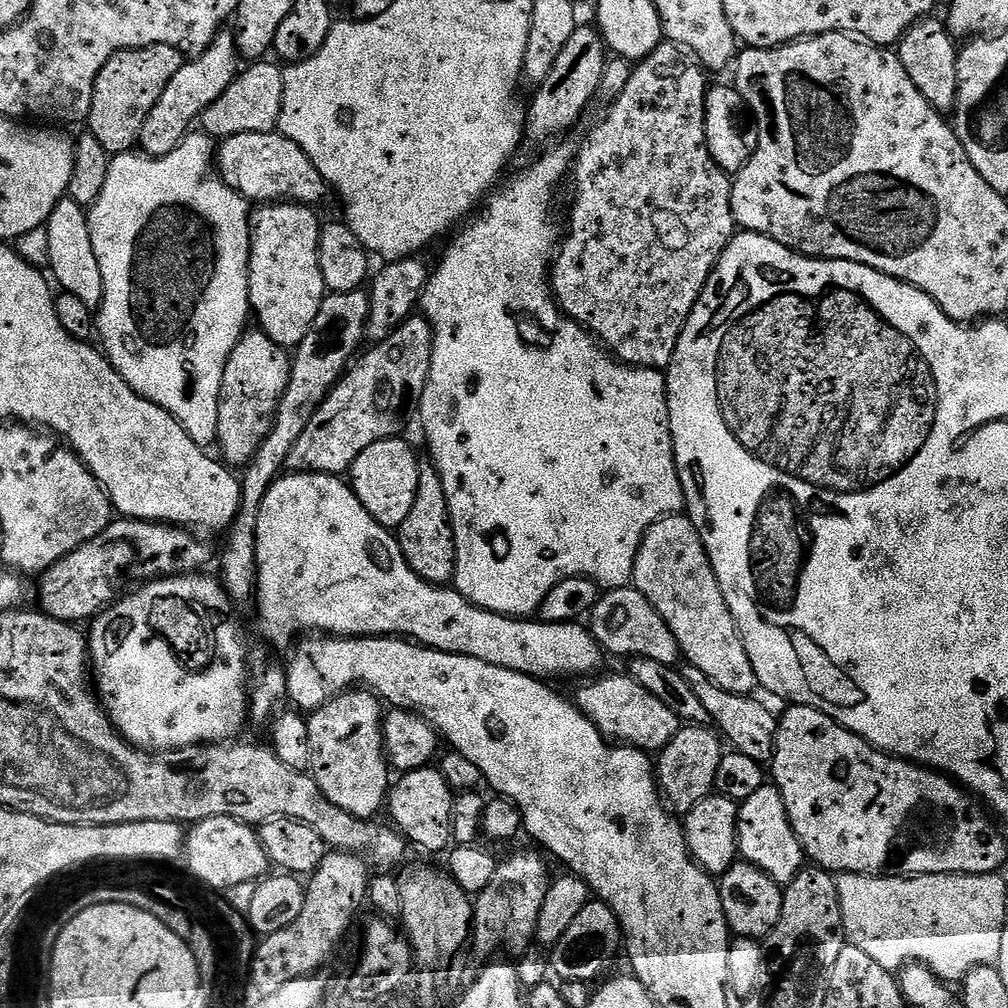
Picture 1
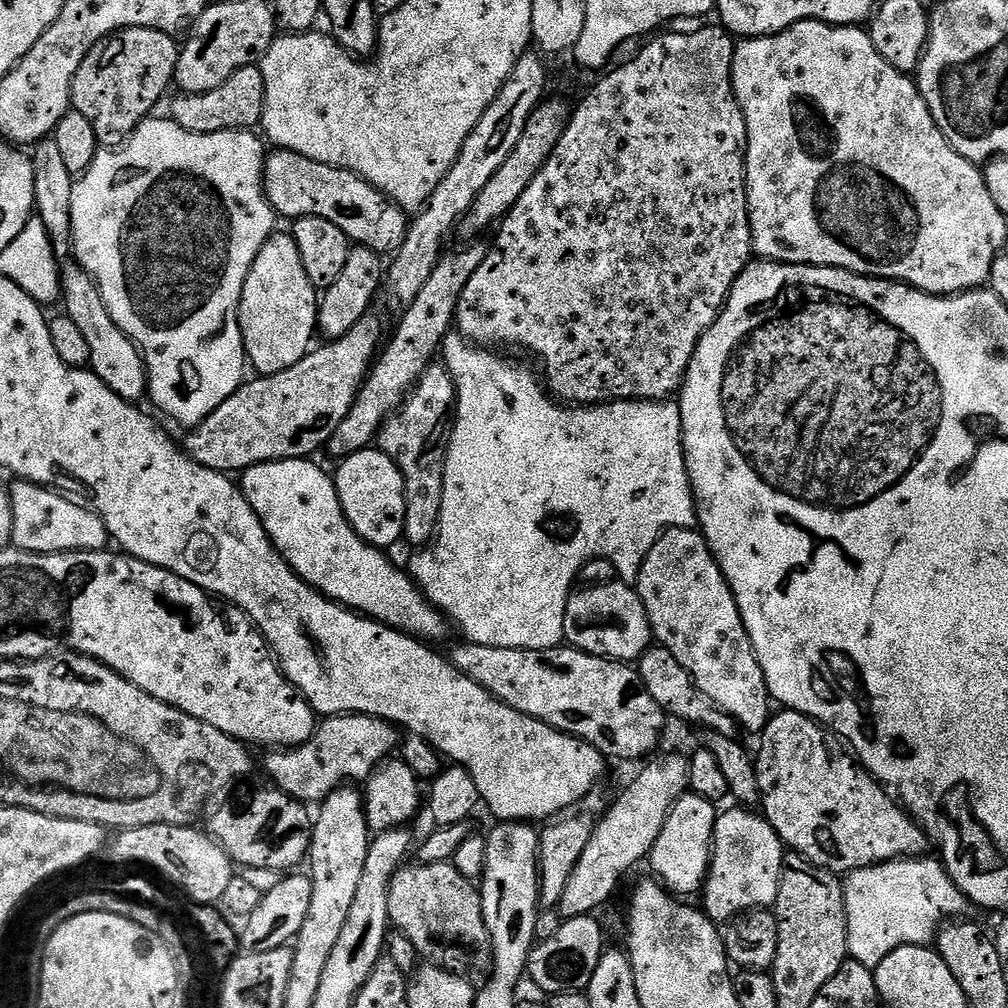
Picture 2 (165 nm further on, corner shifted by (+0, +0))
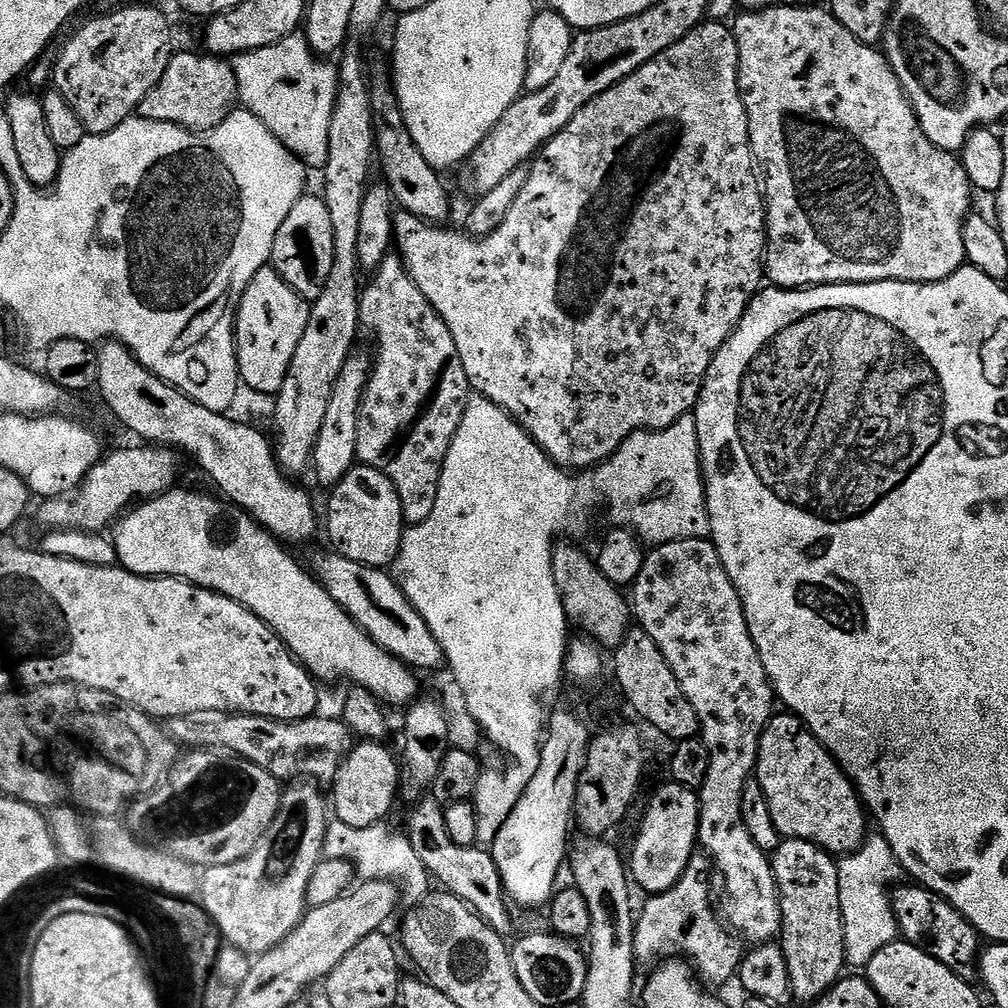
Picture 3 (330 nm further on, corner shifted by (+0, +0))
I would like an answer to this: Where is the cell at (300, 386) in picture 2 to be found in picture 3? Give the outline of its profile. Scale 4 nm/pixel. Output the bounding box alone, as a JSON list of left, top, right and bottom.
[40,446,181,533]

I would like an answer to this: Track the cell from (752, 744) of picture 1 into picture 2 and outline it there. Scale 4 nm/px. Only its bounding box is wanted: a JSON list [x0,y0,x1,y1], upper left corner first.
[638,646,737,740]

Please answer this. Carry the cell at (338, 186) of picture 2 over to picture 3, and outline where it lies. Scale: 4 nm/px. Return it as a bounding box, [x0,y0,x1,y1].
[395,22,768,470]

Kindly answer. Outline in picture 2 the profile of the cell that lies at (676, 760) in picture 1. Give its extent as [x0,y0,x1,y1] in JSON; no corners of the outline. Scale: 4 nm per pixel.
[558,752,689,920]

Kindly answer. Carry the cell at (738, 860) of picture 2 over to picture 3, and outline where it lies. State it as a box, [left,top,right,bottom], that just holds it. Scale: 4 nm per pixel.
[634,864,745,990]

